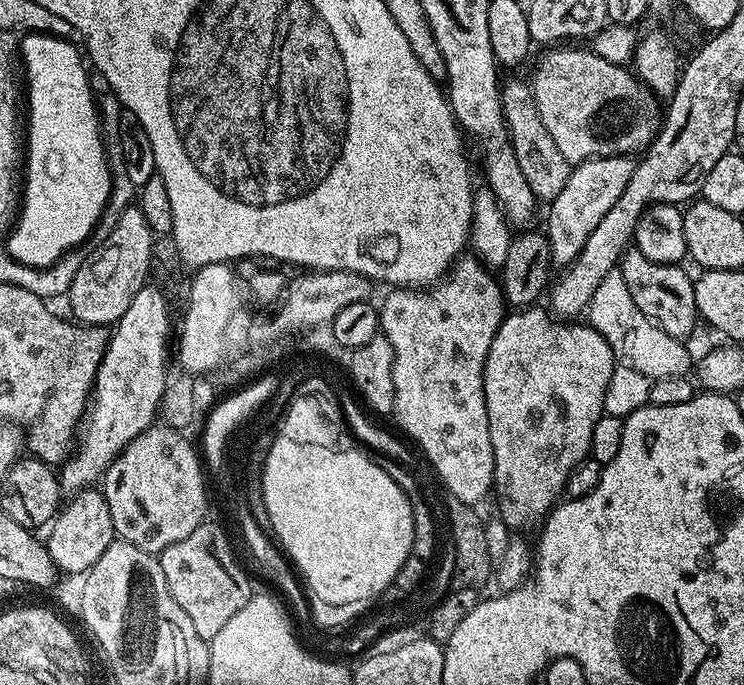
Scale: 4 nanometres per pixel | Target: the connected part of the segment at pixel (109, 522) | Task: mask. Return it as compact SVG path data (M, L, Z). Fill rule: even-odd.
M99 487L83 488L69 500L72 501L69 504L67 501L61 507L47 529L49 532L46 547L61 573L69 572L70 575L79 577L81 574L87 574L94 562L102 558L106 546L110 546L113 540L117 539L117 535L114 530L114 518L110 518L110 506Z

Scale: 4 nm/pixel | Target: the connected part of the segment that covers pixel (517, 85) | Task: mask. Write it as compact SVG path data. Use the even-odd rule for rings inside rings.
M505 79L500 85L500 101L504 121L512 139L514 158L518 158L518 167L522 169L526 183L530 186L530 190L534 190L537 201L551 202L554 198L558 198L558 194L562 194L573 165L569 164L566 157L558 151L554 138L550 138L550 130L546 130L542 114L538 114L538 102L534 102L532 86L527 79Z

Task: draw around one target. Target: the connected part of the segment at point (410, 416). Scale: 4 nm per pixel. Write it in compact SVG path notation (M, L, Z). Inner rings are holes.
M464 254L435 286L423 290L393 287L389 292L392 293L385 298L384 305L379 305L378 311L380 332L394 346L395 396L391 415L396 416L399 431L419 449L428 464L432 463L451 499L479 505L479 500L494 488L494 446L490 446L490 422L486 418L484 363L490 342L494 342L494 334L498 334L498 326L506 315L501 281L484 261Z

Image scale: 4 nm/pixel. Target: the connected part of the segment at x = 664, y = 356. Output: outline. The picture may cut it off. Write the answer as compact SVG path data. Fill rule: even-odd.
M619 270L606 274L606 278L602 278L602 283L598 285L598 290L594 290L594 298L590 298L586 309L586 320L598 330L598 334L602 334L602 338L606 338L606 342L610 342L610 350L614 354L614 374L610 378L604 403L606 416L621 418L628 416L648 403L654 382L662 382L662 378L671 376L688 376L693 367L694 360L688 357L688 352L684 349L685 345L662 331L653 320L646 318L646 314L642 314L642 310L638 310L638 306L634 306L634 298L630 298L630 290L626 290Z

